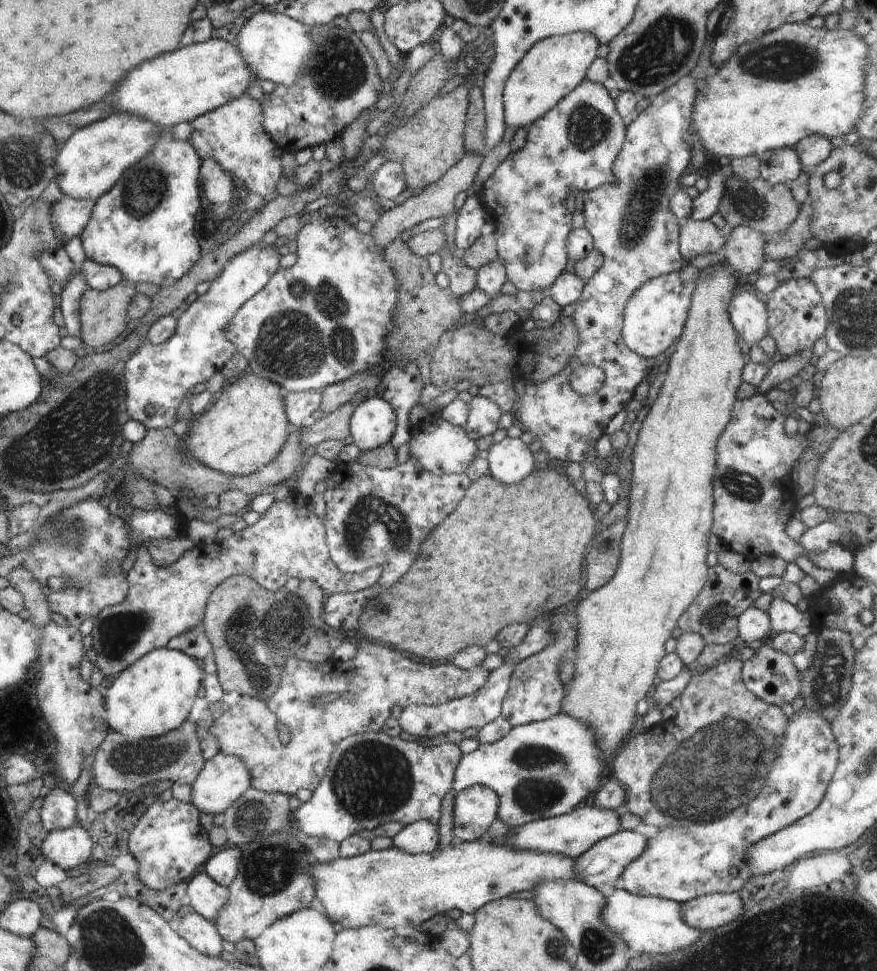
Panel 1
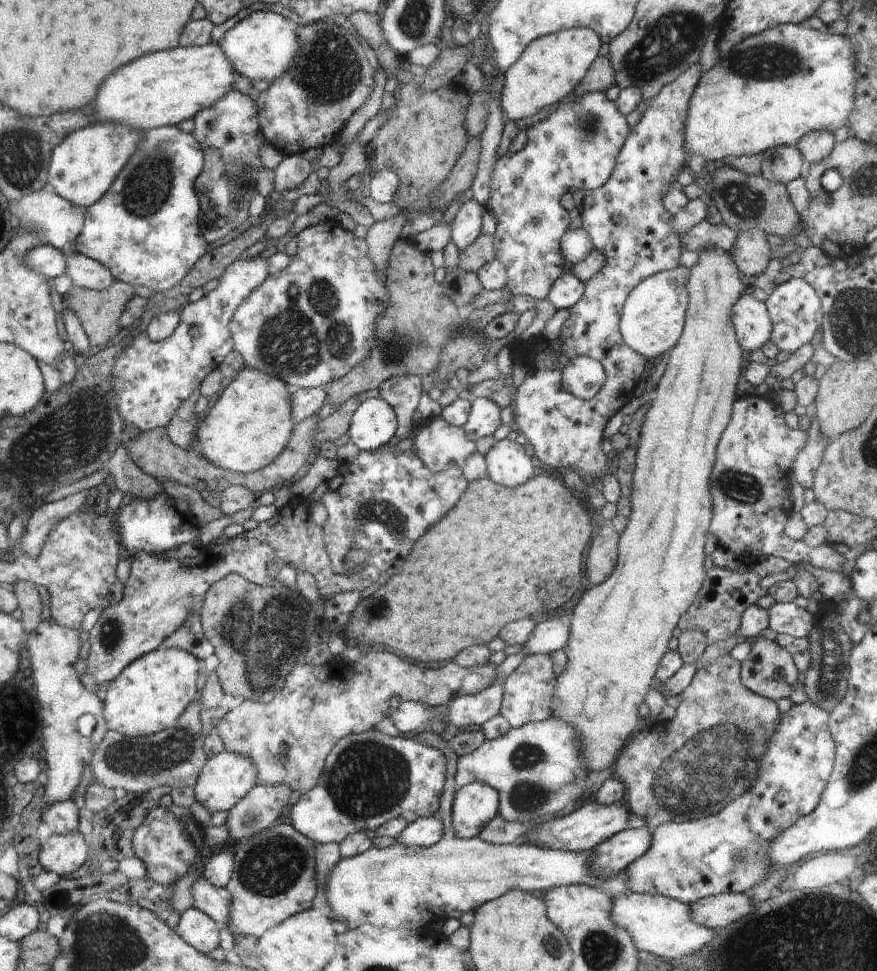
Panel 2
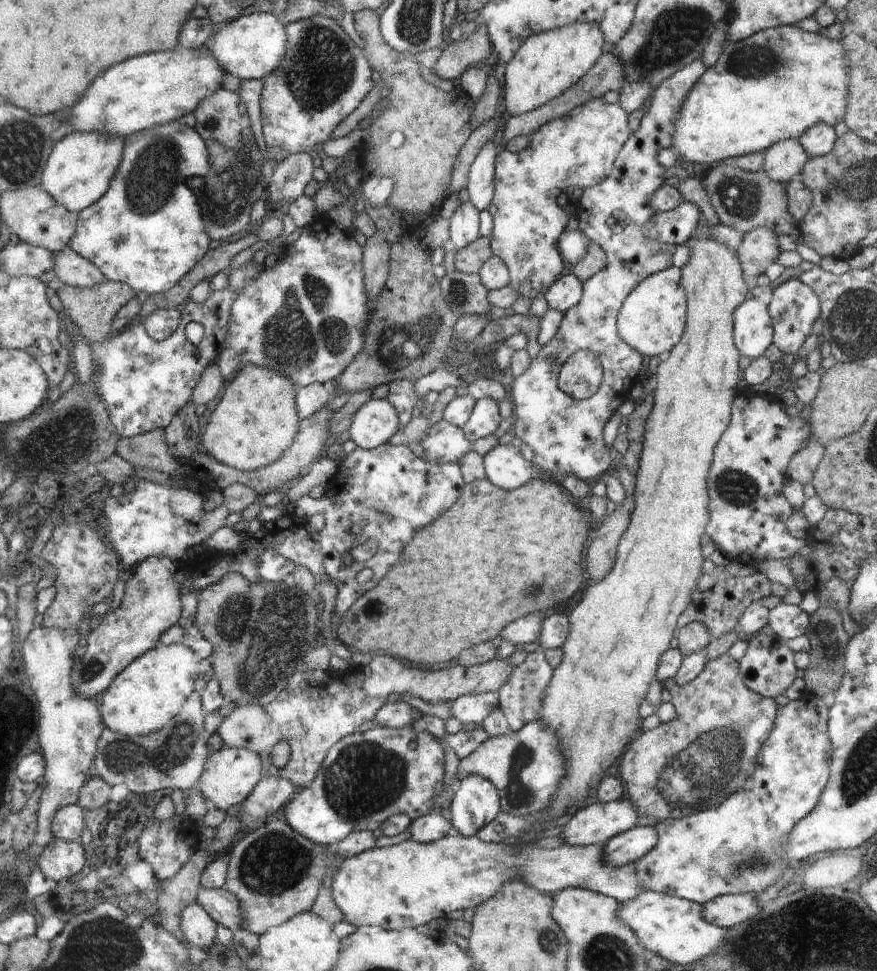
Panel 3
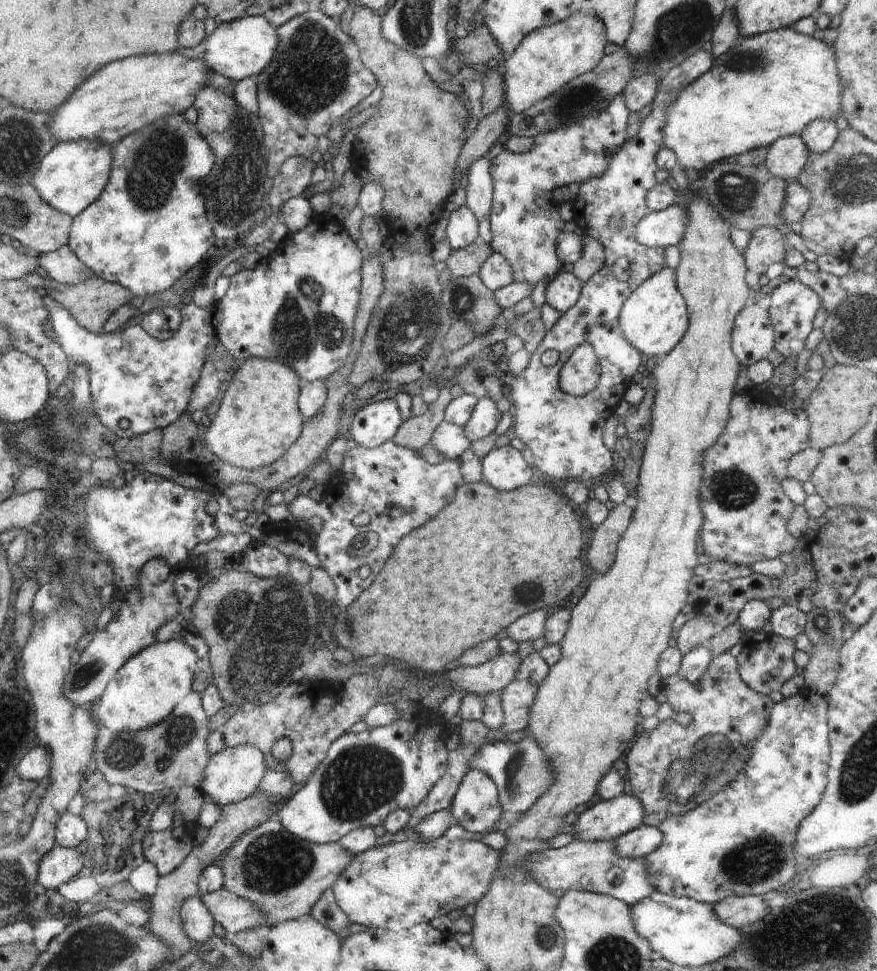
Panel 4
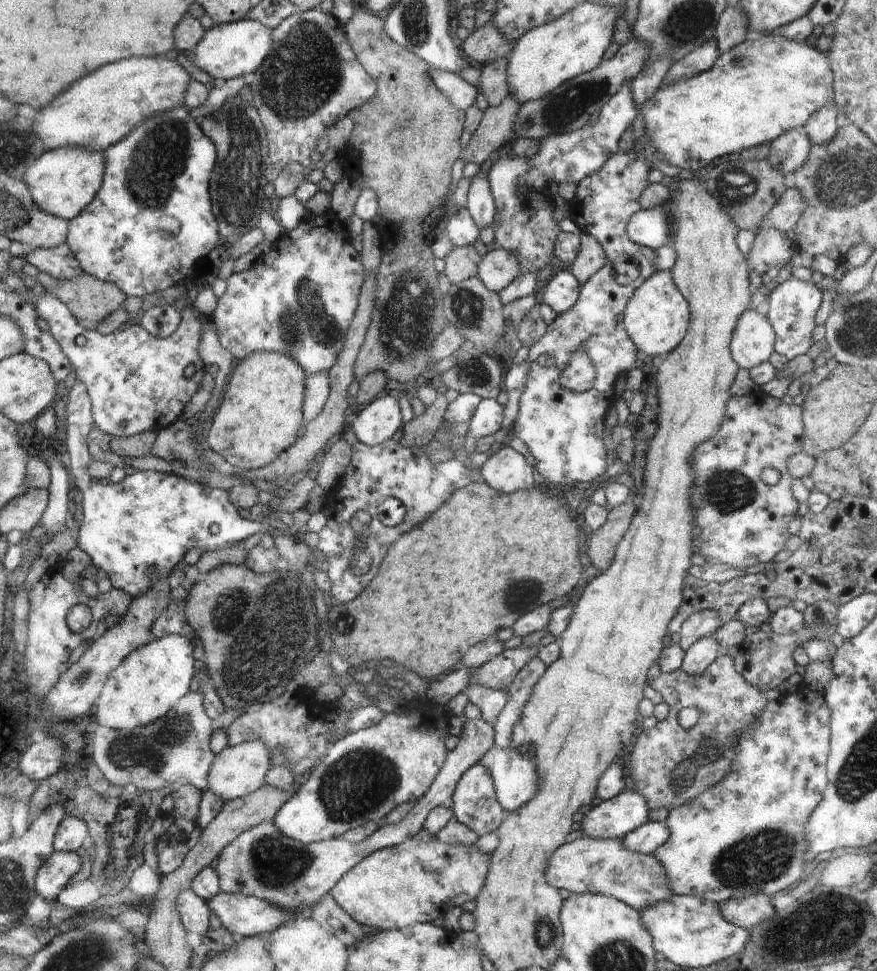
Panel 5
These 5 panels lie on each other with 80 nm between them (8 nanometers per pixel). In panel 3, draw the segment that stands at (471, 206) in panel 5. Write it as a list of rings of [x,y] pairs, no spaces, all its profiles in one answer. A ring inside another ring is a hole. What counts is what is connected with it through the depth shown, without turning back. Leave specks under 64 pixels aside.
[[[490,137],[480,149],[469,170],[469,181],[464,199],[470,201],[481,212],[487,209],[495,194],[495,162],[500,149],[494,137]]]

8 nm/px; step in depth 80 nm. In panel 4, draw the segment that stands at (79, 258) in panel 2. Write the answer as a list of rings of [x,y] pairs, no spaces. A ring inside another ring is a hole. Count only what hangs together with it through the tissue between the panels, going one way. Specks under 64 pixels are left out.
[[[66,244],[51,253],[39,254],[39,266],[48,272],[48,278],[65,285],[80,285],[96,276]]]

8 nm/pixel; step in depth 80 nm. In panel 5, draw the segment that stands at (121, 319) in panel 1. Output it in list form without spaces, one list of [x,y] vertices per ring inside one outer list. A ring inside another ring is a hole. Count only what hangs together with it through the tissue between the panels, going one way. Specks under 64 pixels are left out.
[[[40,271],[35,277],[38,282],[44,287],[46,293],[56,294],[68,306],[75,318],[88,329],[96,329],[100,322],[103,322],[110,314],[118,310],[124,301],[127,300],[127,295],[124,290],[115,283],[97,279],[95,276],[84,272],[72,280],[54,280],[51,275]]]

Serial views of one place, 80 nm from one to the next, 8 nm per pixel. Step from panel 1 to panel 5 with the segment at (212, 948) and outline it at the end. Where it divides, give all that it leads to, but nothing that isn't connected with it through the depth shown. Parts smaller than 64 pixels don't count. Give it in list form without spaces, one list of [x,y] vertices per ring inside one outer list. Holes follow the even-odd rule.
[[[194,890],[179,893],[177,911],[187,932],[194,932],[204,937],[210,930],[210,907]]]

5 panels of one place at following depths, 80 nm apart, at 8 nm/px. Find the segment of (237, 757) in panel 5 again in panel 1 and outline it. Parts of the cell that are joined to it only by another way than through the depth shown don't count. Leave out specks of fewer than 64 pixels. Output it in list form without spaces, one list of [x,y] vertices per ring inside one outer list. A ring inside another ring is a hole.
[[[220,752],[214,758],[205,760],[200,774],[194,784],[192,784],[191,803],[197,810],[202,810],[206,814],[225,813],[225,811],[251,787],[252,774],[243,760],[236,756],[222,754]]]

